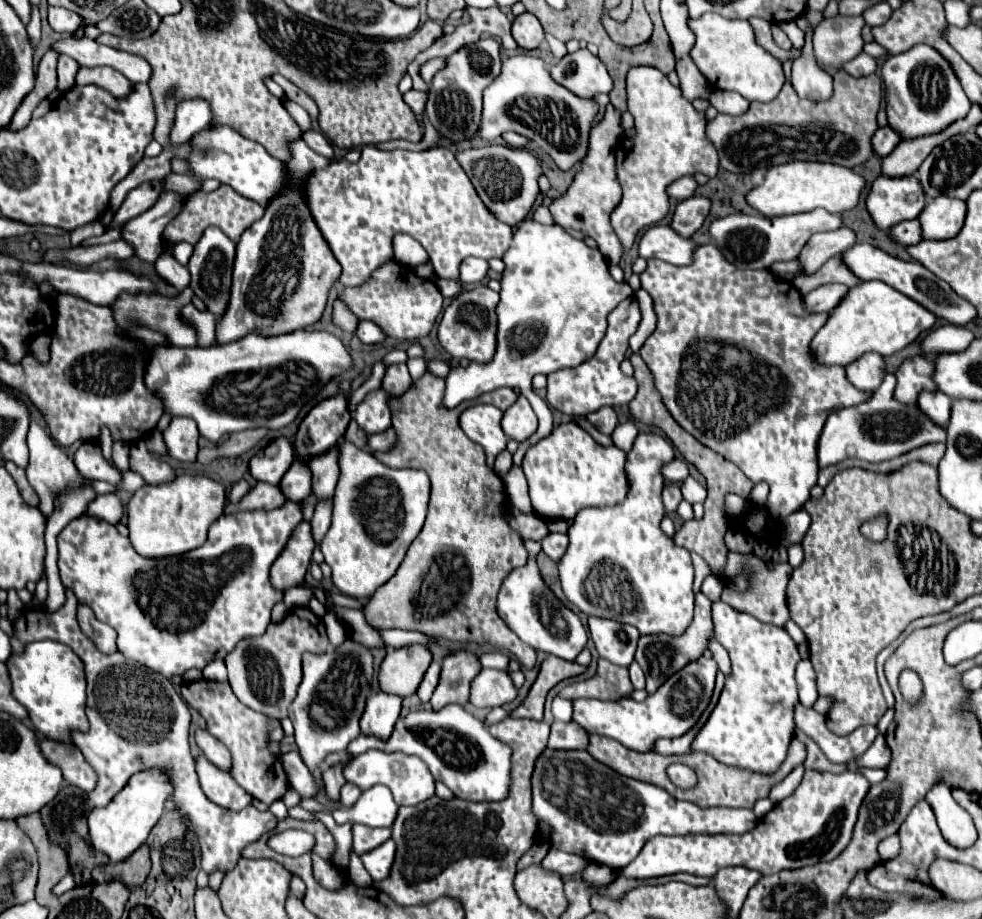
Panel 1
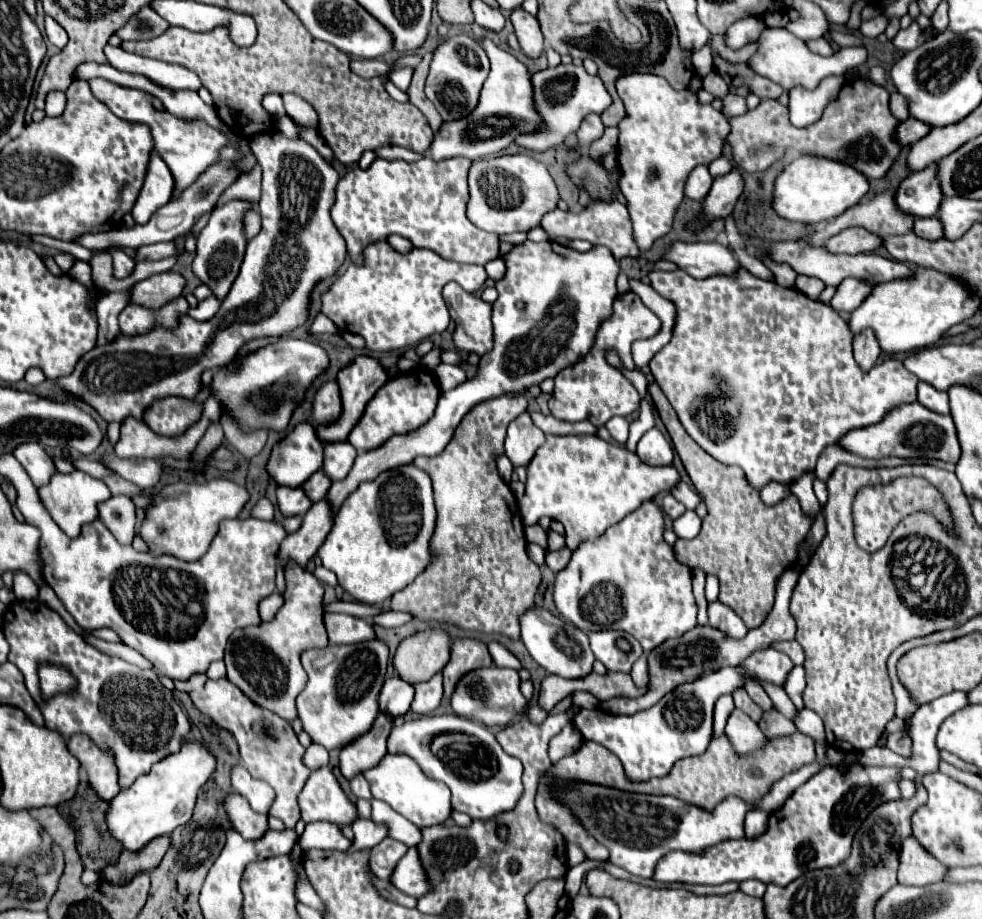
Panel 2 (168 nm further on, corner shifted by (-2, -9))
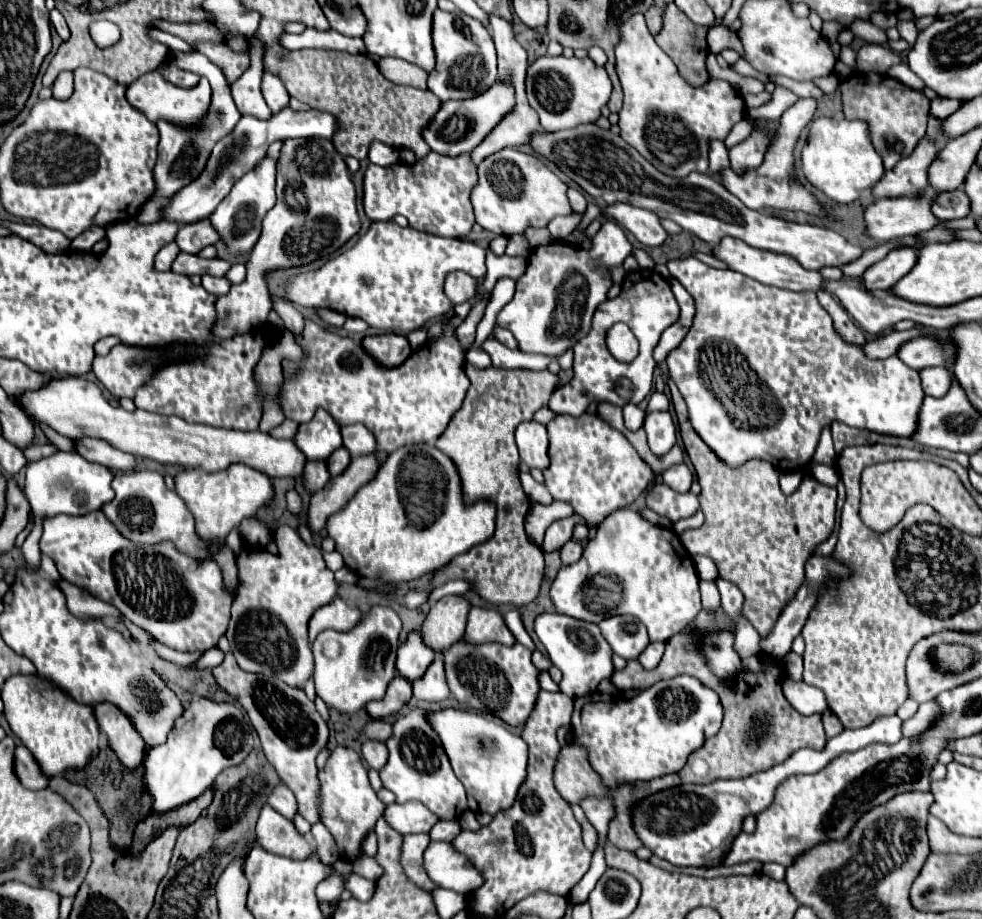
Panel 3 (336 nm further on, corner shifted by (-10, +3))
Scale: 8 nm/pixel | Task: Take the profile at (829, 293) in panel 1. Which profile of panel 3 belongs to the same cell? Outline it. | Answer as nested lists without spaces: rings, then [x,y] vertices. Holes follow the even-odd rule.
[[[911,247],[889,251],[885,259],[867,267],[867,271],[861,275],[863,285],[867,287],[867,291],[891,287],[891,283],[897,283],[903,275],[907,275],[907,271],[911,271],[911,267],[915,265],[915,255],[917,251]]]

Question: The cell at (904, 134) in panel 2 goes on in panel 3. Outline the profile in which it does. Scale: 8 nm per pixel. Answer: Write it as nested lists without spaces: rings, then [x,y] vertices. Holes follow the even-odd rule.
[[[933,99],[931,107],[929,107],[929,115],[937,117],[937,119],[945,119],[951,113],[955,113],[959,109],[961,103],[955,103],[955,99]]]

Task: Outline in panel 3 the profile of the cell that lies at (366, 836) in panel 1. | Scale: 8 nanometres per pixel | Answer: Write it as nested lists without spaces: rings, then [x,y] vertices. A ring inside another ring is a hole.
[[[415,833],[415,835],[403,835],[401,843],[401,867],[403,871],[409,871],[409,879],[421,887],[421,889],[435,889],[431,879],[427,879],[427,873],[423,871],[423,851],[429,843],[429,835]]]

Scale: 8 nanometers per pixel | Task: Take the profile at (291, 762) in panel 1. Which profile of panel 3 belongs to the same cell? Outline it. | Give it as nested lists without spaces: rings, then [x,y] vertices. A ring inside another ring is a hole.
[[[337,747],[317,777],[319,777],[317,809],[319,809],[321,823],[335,837],[341,857],[353,861],[361,847],[363,837],[373,829],[373,825],[381,817],[385,805],[377,799],[375,791],[371,789],[369,779],[367,779],[367,769],[365,769],[361,757],[353,749]]]

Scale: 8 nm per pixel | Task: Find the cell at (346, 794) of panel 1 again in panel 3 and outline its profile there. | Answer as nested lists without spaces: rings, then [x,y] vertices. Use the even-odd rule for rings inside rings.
[[[365,741],[363,743],[363,761],[375,769],[381,771],[383,765],[387,763],[387,747],[381,741]]]

